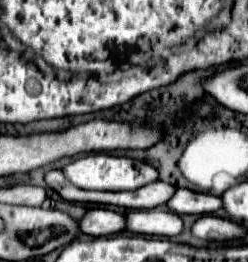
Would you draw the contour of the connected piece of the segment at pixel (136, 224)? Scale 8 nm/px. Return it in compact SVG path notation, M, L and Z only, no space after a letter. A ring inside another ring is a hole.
M134 210L126 214L128 232L148 234L148 236L178 236L184 230L184 222L174 212L164 210Z

